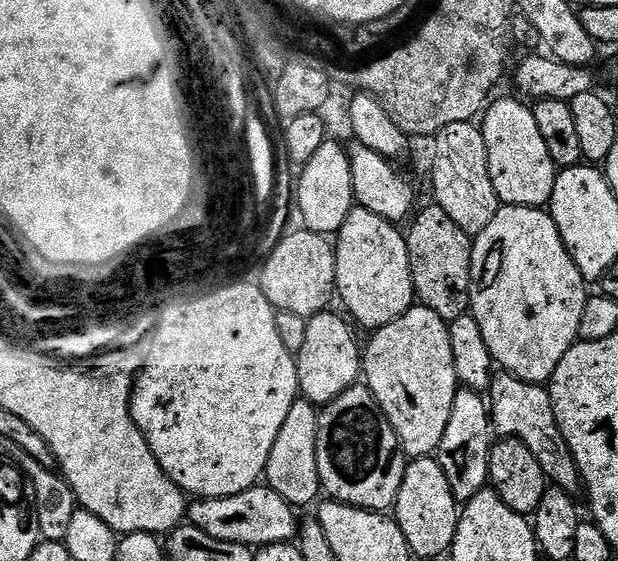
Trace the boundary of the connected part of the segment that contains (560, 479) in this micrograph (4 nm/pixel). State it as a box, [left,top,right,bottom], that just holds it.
[490,374,581,493]

